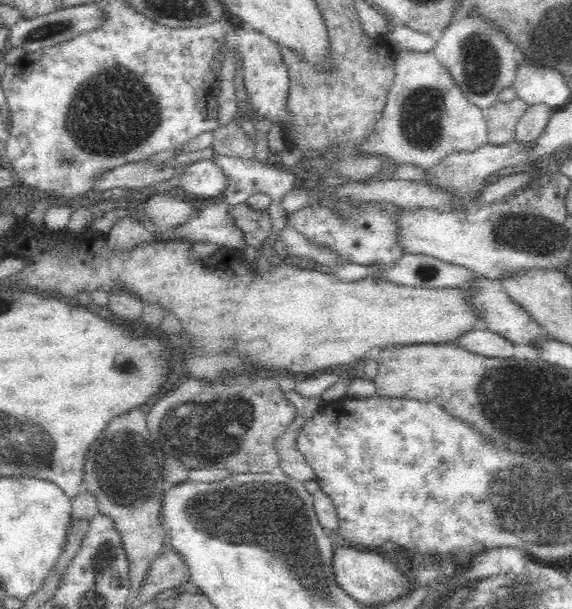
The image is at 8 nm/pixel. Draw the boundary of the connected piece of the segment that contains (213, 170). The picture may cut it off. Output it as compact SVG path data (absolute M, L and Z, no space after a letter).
M200 159L186 165L180 186L186 194L216 200L224 192L228 192L229 181L224 167L215 159Z

